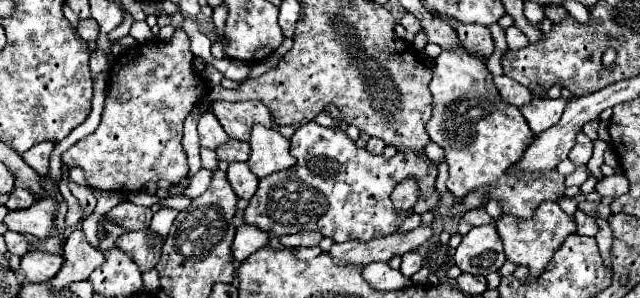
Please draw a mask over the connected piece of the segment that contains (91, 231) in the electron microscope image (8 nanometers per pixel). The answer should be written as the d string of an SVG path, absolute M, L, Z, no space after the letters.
M94 213L94 215L90 215L90 217L86 217L84 221L82 221L82 229L84 229L84 233L86 233L86 237L88 237L88 241L92 243L92 245L96 245L98 247L98 237L96 237L96 229L98 229L98 221L102 219L102 215L98 215L98 213Z

